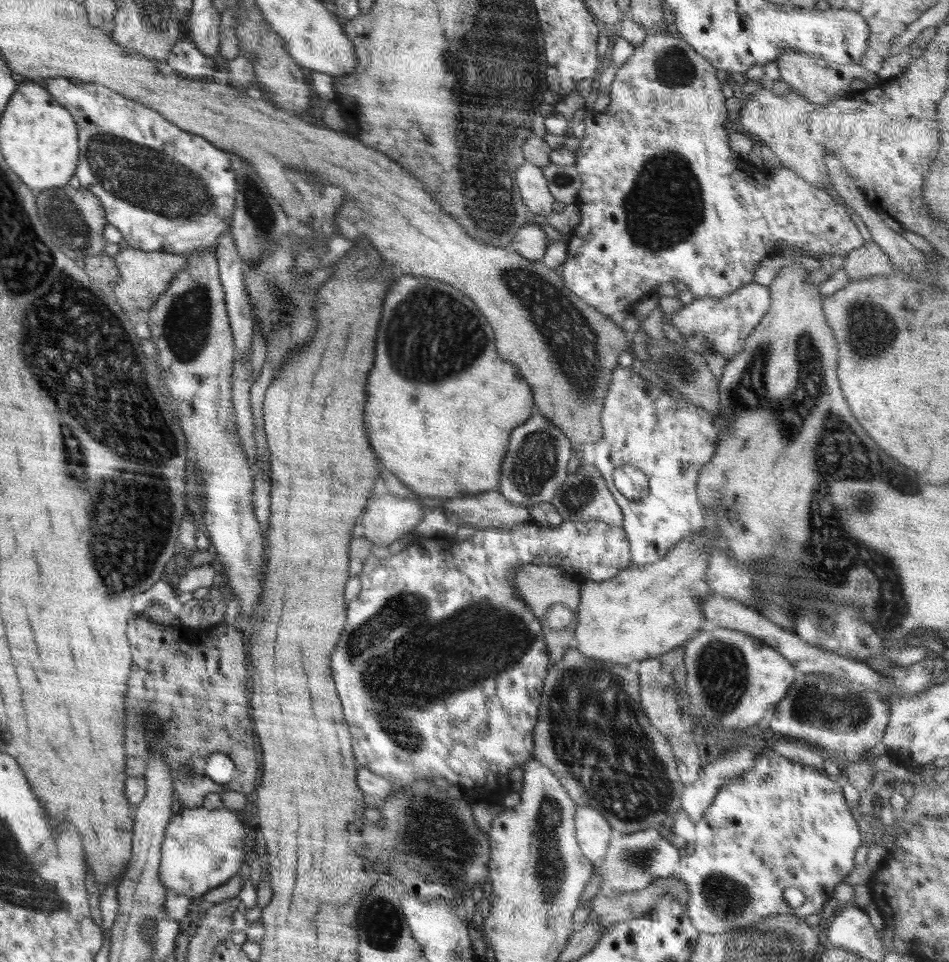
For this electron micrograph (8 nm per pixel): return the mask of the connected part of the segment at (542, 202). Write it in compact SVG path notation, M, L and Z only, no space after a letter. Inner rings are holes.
M524 161L516 171L516 184L526 208L535 215L549 216L553 214L552 206L555 198L549 191L542 166L534 166Z

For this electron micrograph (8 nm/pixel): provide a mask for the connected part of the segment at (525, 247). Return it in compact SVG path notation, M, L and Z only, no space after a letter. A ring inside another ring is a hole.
M525 225L516 232L509 248L526 259L541 261L550 241L540 225Z

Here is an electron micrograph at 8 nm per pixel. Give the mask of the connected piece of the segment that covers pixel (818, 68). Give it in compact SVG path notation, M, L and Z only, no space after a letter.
M790 48L786 50L782 56L778 56L777 65L781 74L781 79L792 88L792 93L798 93L798 96L804 96L810 104L828 104L836 98L842 98L848 94L853 93L850 89L850 83L855 78L863 80L868 87L877 86L881 79L876 72L870 72L866 68L862 68L861 64L836 64L830 63L822 58L810 56Z

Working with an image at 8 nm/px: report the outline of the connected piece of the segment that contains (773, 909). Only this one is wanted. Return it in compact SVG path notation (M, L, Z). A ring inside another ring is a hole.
M764 752L755 766L739 778L732 779L728 784L720 786L716 796L714 796L713 804L704 811L704 815L700 820L694 823L695 841L689 848L688 852L683 854L675 869L674 875L678 879L682 879L690 891L688 898L688 906L686 906L685 913L691 919L694 928L699 932L708 934L722 934L730 933L730 931L743 930L743 928L750 928L755 926L758 922L763 922L770 915L792 914L796 917L804 919L808 914L819 914L826 901L833 896L834 887L855 867L854 854L858 847L862 845L863 835L861 834L859 823L857 819L852 816L852 811L846 803L844 794L842 793L843 780L834 781L830 780L830 776L824 769L816 769L794 760L786 758L786 756L778 756L776 752ZM766 764L770 768L770 782L766 782ZM790 887L800 889L806 897L804 903L797 907L792 908L787 906L783 892L786 888Z

